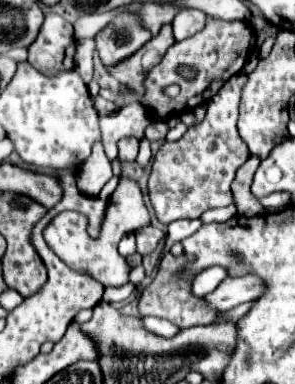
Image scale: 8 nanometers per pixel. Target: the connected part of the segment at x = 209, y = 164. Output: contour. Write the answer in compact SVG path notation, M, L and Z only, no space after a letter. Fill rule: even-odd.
M233 75L207 103L205 121L191 127L179 141L165 141L153 161L153 171L147 183L149 201L155 209L155 217L169 225L177 219L197 219L203 211L213 207L227 207L233 203L231 181L235 171L249 159L247 145L237 133L237 107L241 89L247 83L247 75Z

